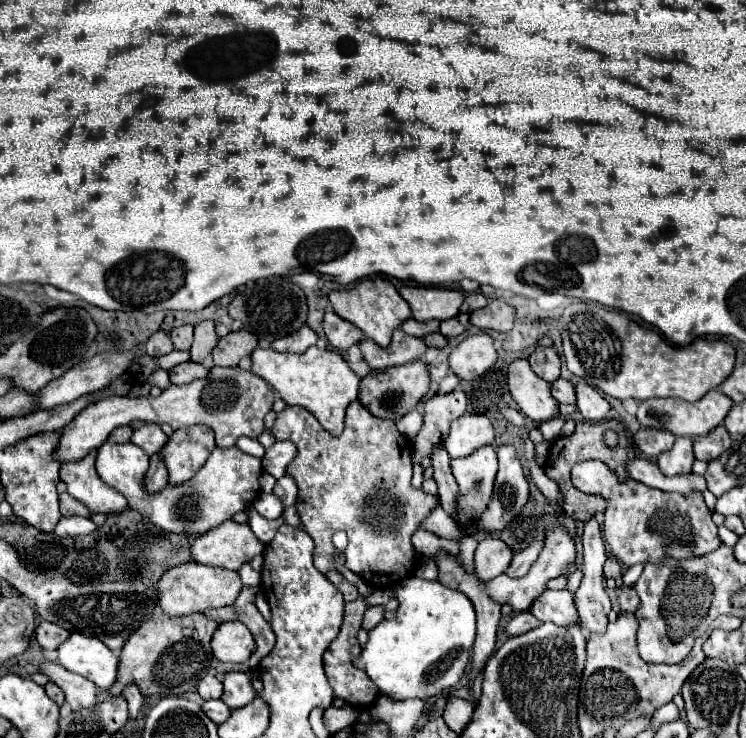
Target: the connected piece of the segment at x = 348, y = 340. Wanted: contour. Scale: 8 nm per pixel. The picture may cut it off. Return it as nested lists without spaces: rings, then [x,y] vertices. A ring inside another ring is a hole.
[[[328,309],[326,317],[324,317],[324,333],[326,333],[330,345],[340,351],[350,349],[352,345],[358,345],[364,339],[362,331],[356,325],[340,319],[332,309]]]

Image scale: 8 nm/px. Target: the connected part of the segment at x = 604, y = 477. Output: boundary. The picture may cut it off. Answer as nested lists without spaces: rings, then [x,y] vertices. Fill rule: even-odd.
[[[602,461],[578,463],[572,469],[572,485],[584,493],[600,493],[608,499],[608,507],[604,511],[604,541],[608,545],[608,551],[624,565],[646,563],[646,561],[656,563],[656,561],[662,561],[666,555],[676,557],[676,559],[678,557],[686,559],[688,555],[706,555],[706,553],[714,551],[716,547],[720,547],[720,543],[722,543],[718,537],[718,529],[712,521],[712,513],[702,499],[702,493],[682,497],[676,493],[664,493],[660,489],[646,487],[634,479],[620,483],[616,479],[616,473],[612,473]]]

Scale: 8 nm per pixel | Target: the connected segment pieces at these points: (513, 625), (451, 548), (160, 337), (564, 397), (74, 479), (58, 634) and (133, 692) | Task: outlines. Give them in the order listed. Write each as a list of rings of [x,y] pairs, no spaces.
[[[522,611],[522,613],[516,613],[508,619],[508,623],[504,625],[504,631],[506,631],[506,635],[514,637],[520,633],[528,633],[530,629],[534,629],[538,625],[540,625],[540,621],[534,619],[534,615],[530,615],[528,611]]]
[[[421,529],[413,534],[411,541],[416,554],[422,557],[422,562],[434,557],[441,549],[453,555],[459,555],[460,553],[459,545],[454,540],[440,538],[429,531]]]
[[[158,331],[156,335],[152,335],[146,343],[146,353],[150,357],[162,357],[162,355],[168,355],[170,351],[174,351],[174,345],[164,331]]]
[[[556,379],[552,383],[552,397],[558,403],[570,403],[570,405],[574,405],[574,401],[576,401],[574,385],[570,381],[566,381],[566,379]]]
[[[96,449],[90,451],[84,459],[60,467],[60,479],[68,485],[68,493],[94,513],[110,515],[126,509],[128,505],[126,497],[114,487],[106,485],[96,475],[94,461],[96,461]]]
[[[42,621],[36,629],[36,641],[44,651],[56,651],[56,647],[60,643],[64,643],[64,639],[68,639],[68,631],[56,623],[50,621]]]
[[[130,685],[130,687],[124,689],[124,699],[128,701],[128,715],[130,715],[130,719],[136,719],[140,709],[142,709],[142,705],[144,705],[142,693],[134,685]]]

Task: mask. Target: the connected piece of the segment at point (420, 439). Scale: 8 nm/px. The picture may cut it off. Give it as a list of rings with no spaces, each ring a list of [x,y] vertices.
[[[454,389],[446,395],[436,395],[424,403],[424,425],[414,439],[412,463],[418,465],[432,449],[440,447],[450,431],[450,423],[466,413],[466,395]]]

